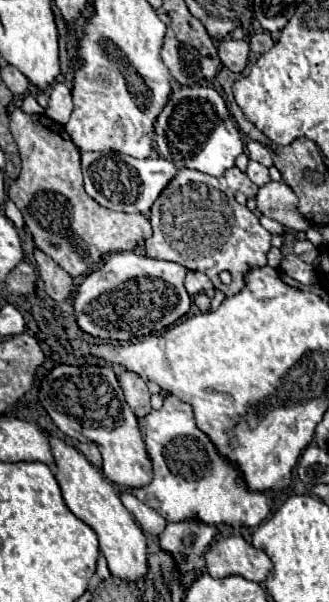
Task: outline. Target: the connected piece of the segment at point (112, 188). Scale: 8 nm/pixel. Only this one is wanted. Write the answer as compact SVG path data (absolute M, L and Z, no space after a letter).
M83 152L81 154L85 192L109 210L147 214L163 188L175 178L177 168L163 158L131 158L121 152Z

